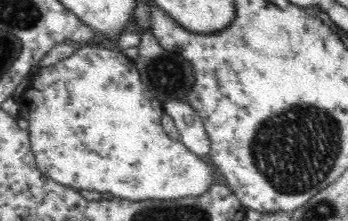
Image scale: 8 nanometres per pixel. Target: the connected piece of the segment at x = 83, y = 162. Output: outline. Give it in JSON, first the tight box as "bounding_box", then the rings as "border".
{"bounding_box":[21,45,217,201],"border":[[[80,45],[67,60],[43,68],[22,93],[25,102],[21,102],[21,116],[25,116],[29,123],[28,144],[35,157],[35,166],[58,184],[75,191],[109,193],[115,198],[137,201],[201,195],[217,183],[213,166],[191,152],[180,140],[173,140],[163,129],[164,104],[143,85],[132,52]]]}

